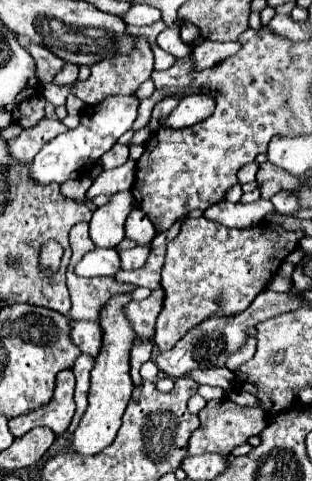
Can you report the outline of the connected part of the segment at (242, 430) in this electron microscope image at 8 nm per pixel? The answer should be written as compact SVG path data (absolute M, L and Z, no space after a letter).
M228 399L208 401L206 407L198 413L198 417L200 417L200 427L190 437L188 455L202 455L202 453L228 455L234 447L246 443L248 437L260 435L262 429L268 425L264 411L260 411L258 407L240 407Z

